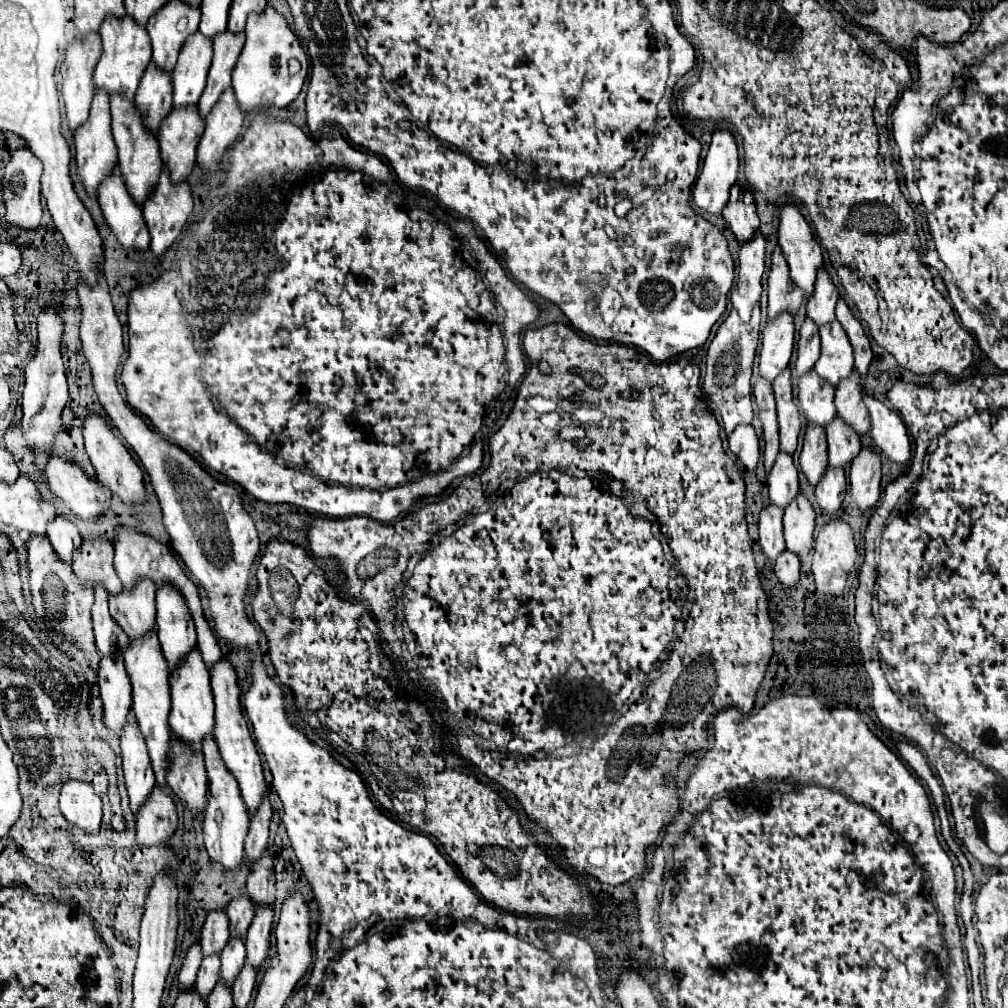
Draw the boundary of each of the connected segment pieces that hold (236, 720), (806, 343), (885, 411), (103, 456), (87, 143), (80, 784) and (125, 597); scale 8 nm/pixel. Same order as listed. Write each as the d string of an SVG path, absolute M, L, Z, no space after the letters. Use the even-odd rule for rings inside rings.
M227 658L217 660L211 670L211 692L213 692L213 700L215 700L215 728L213 728L213 736L215 742L219 746L219 752L229 768L229 772L237 778L239 788L241 788L241 796L249 808L249 814L255 812L255 808L259 806L259 800L263 798L267 784L263 778L263 768L261 768L261 760L259 760L259 752L255 748L255 742L249 734L247 728L247 720L243 716L243 708L241 708L241 688L237 684L237 672L231 666L231 662Z
M805 318L797 342L797 374L807 374L819 360L819 328L811 318Z
M865 394L863 400L871 414L873 448L891 462L907 466L911 458L911 444L903 420L877 398Z
M89 412L83 422L83 436L85 436L85 448L91 458L91 464L95 466L97 478L111 490L121 496L125 504L141 504L145 498L145 486L143 486L143 472L129 454L129 450L121 444L121 440L113 434L103 414Z
M103 90L95 92L93 104L91 104L91 112L85 124L81 124L75 130L75 160L77 160L77 172L79 172L79 180L83 182L83 186L87 188L87 192L97 192L97 186L103 182L103 178L107 178L107 174L113 170L117 156L115 156L117 148L113 142L113 134L111 134L111 114L109 114L109 94Z
M77 778L63 782L59 808L63 816L77 828L83 828L87 834L97 834L101 828L101 806L101 798L89 782Z
M149 578L137 580L133 588L109 596L109 610L129 638L155 630L155 584Z

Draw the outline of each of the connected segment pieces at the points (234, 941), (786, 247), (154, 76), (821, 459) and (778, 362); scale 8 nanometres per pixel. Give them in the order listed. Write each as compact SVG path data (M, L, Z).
M231 936L221 952L221 978L227 982L227 986L233 984L243 962L245 962L245 944L241 938Z
M785 204L781 208L779 246L783 248L795 284L809 296L813 292L815 276L823 266L823 250L795 204Z
M153 60L147 64L137 94L135 102L145 114L145 124L157 134L157 128L161 120L171 112L173 106L173 82L171 74L163 72Z
M807 424L799 464L809 484L815 486L827 468L827 438L825 438L823 426Z
M781 312L779 316L765 324L759 372L769 382L773 382L775 376L789 364L793 352L793 338L795 338L793 314Z

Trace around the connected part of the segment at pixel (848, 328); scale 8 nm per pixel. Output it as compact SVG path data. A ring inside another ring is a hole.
M839 298L839 302L837 302L837 318L841 320L841 324L843 324L849 340L851 340L851 346L853 346L853 352L855 352L855 368L861 372L861 378L865 380L867 366L869 366L873 354L871 354L869 338L867 338L867 334L863 330L863 324L851 312L851 308L845 304L843 298Z

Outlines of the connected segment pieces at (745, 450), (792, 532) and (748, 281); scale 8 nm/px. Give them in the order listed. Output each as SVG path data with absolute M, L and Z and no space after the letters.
M741 424L729 434L729 450L743 462L747 470L753 470L761 458L759 436L753 424Z
M799 492L797 498L791 504L787 504L785 516L783 516L783 528L785 528L787 548L799 556L807 554L813 542L815 508L805 498L803 492Z
M755 230L753 240L741 244L739 250L739 278L737 286L731 292L731 302L739 312L741 320L751 318L753 304L761 296L761 276L765 272L765 240L759 230Z

